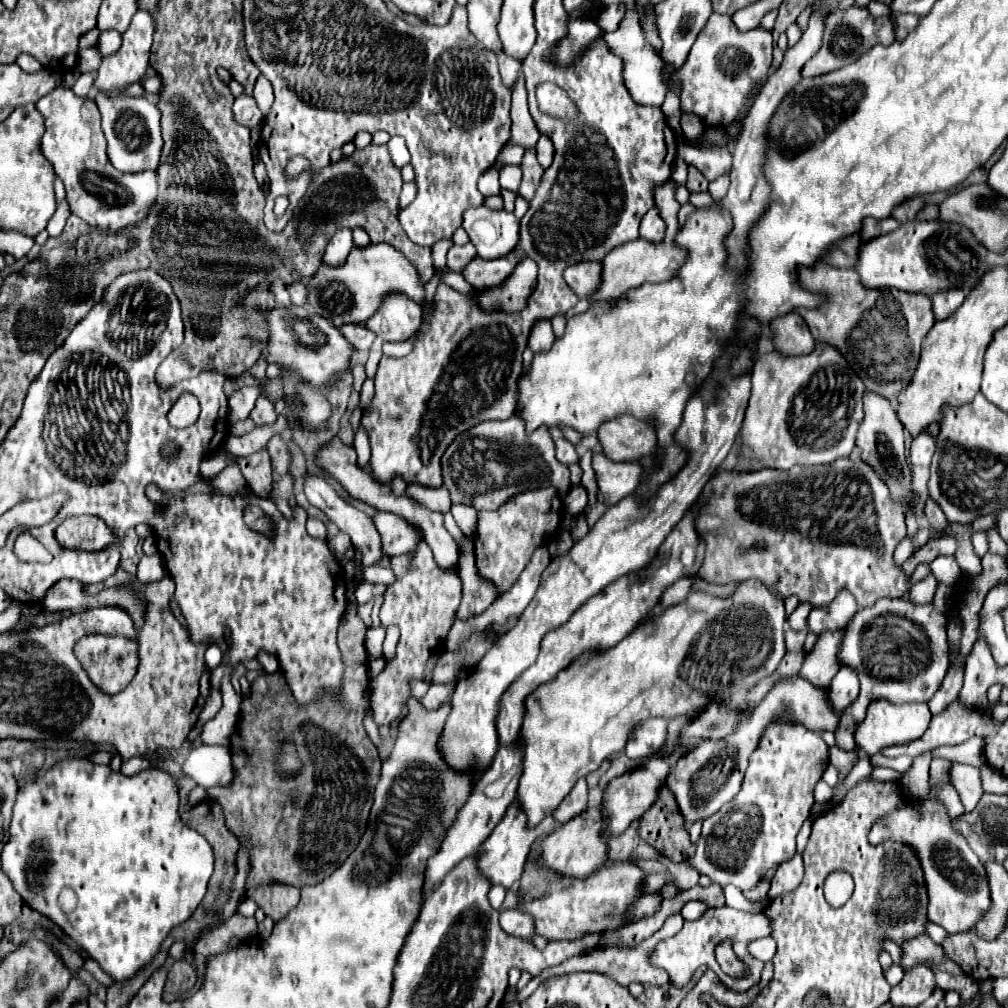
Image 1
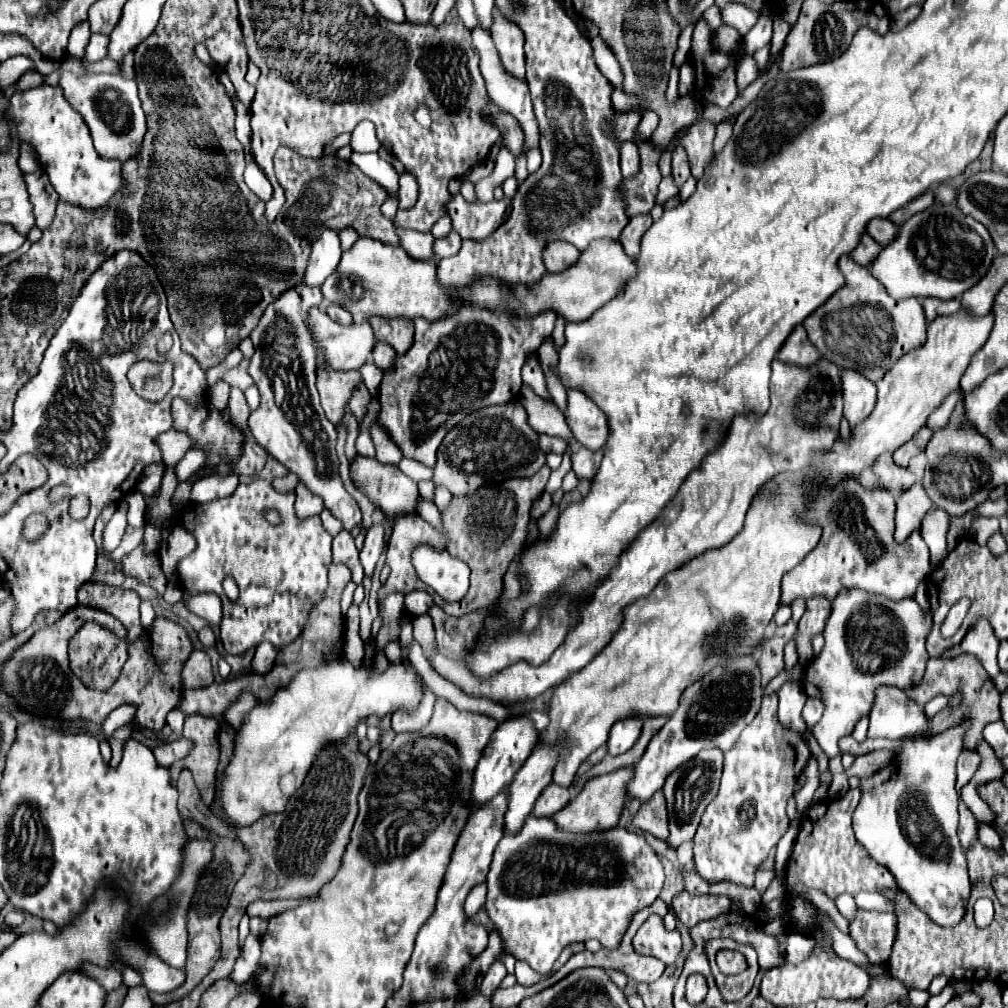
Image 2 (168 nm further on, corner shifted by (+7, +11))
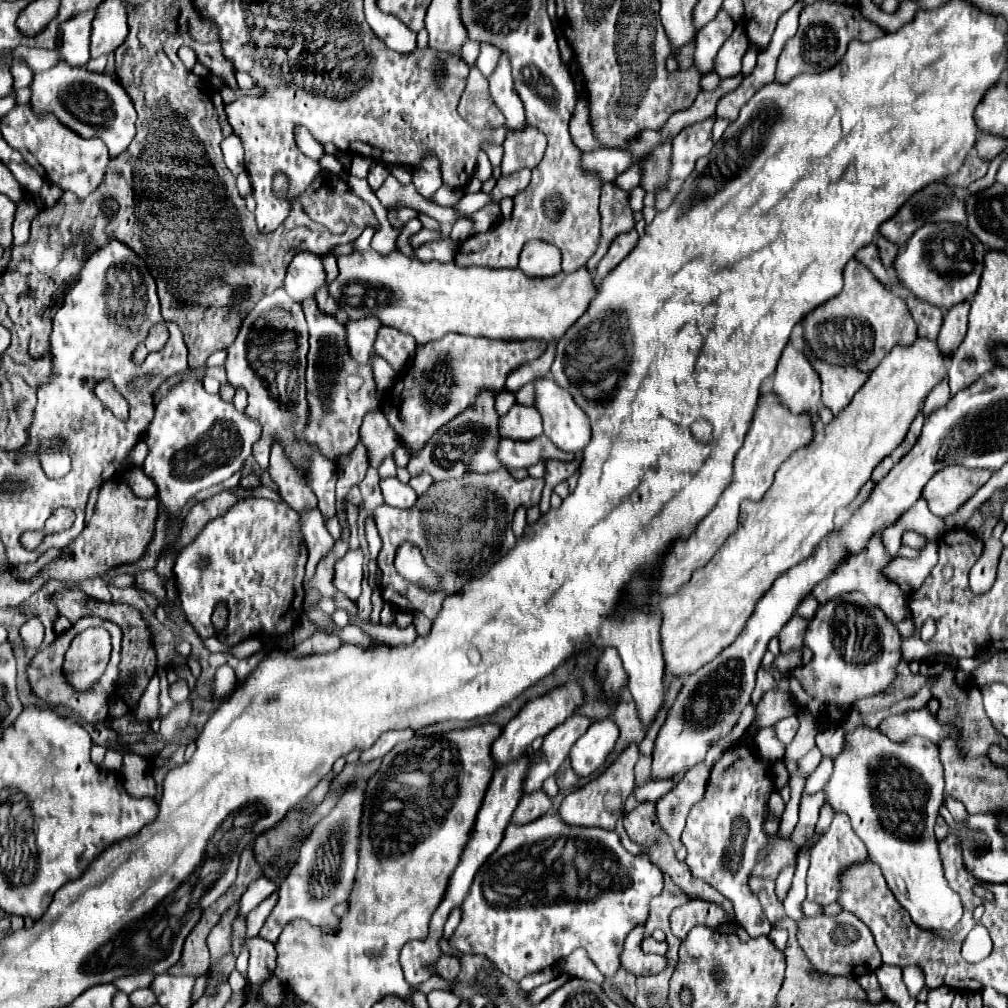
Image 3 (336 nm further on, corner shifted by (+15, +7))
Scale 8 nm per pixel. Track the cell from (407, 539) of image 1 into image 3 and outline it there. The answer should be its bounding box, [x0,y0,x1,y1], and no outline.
[335,551,363,601]

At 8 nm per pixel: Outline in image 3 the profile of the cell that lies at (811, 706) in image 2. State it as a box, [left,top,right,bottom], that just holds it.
[775,713,799,745]

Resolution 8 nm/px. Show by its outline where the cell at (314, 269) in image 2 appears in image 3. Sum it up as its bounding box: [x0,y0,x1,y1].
[283,251,327,301]

